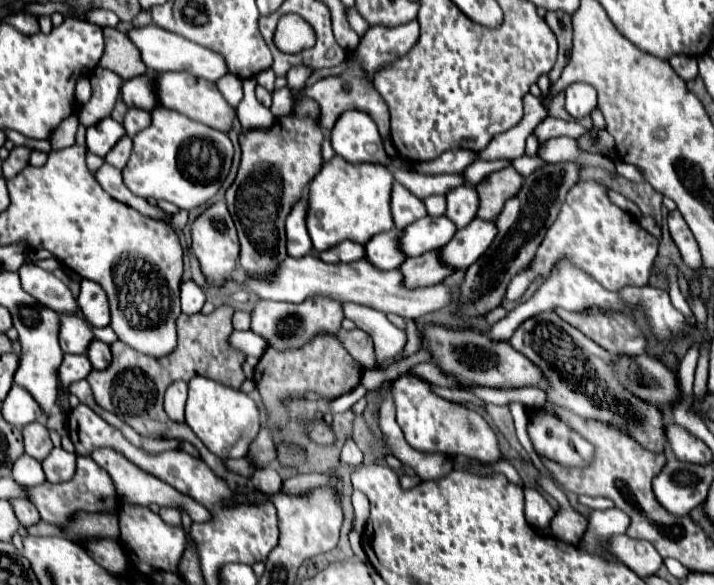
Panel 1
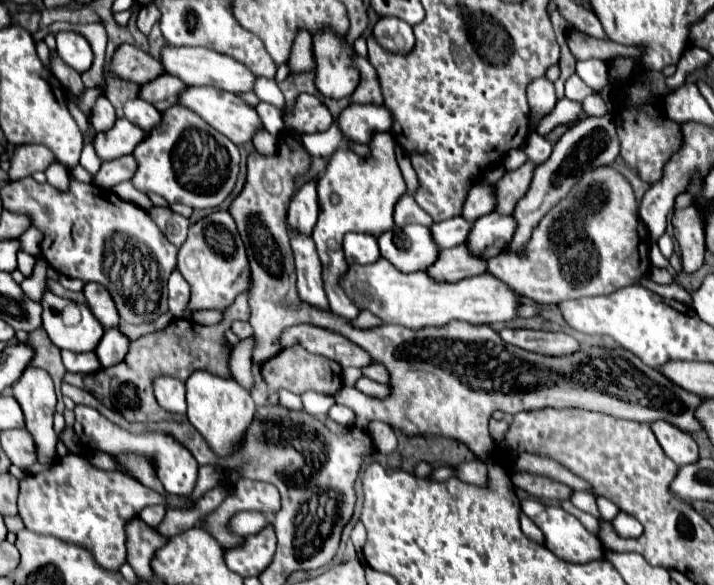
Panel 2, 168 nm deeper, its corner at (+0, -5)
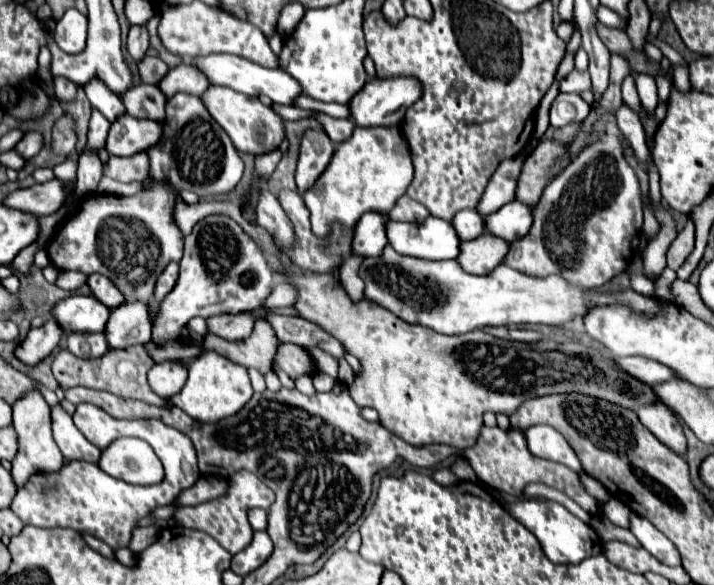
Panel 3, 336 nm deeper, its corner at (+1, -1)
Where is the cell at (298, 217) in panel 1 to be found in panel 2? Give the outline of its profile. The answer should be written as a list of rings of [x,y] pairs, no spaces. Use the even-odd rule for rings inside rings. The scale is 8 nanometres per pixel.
[[[316,180],[306,182],[290,200],[288,204],[288,222],[296,230],[310,234],[314,228],[314,222],[318,218],[318,198],[316,198]]]

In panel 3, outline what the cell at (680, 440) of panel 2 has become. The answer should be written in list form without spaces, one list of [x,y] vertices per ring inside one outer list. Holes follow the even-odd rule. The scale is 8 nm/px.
[[[665,404],[641,406],[641,410],[637,410],[637,416],[675,454],[687,454],[687,438],[683,434],[683,428],[677,416]]]

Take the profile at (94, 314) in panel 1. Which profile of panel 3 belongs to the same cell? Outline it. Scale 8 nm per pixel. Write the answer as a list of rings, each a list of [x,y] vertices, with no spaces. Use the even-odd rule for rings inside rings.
[[[91,274],[89,280],[87,280],[93,296],[103,302],[109,310],[115,310],[117,306],[123,304],[123,298],[121,298],[121,292],[113,286],[113,282],[109,282],[109,278],[105,278],[103,274]]]

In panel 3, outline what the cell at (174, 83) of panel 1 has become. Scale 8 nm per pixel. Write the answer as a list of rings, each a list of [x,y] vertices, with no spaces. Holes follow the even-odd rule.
[[[209,86],[201,96],[207,112],[213,116],[213,120],[229,134],[235,148],[249,154],[265,154],[269,150],[279,148],[285,130],[283,120],[273,112],[271,106],[261,104],[257,98],[249,98],[247,94],[229,90],[225,86]]]

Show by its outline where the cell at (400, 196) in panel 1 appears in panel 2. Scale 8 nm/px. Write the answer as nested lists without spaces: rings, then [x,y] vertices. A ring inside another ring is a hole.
[[[404,194],[396,208],[394,208],[394,222],[398,226],[406,224],[422,224],[422,226],[432,226],[432,218],[416,204],[416,200],[410,194]]]

